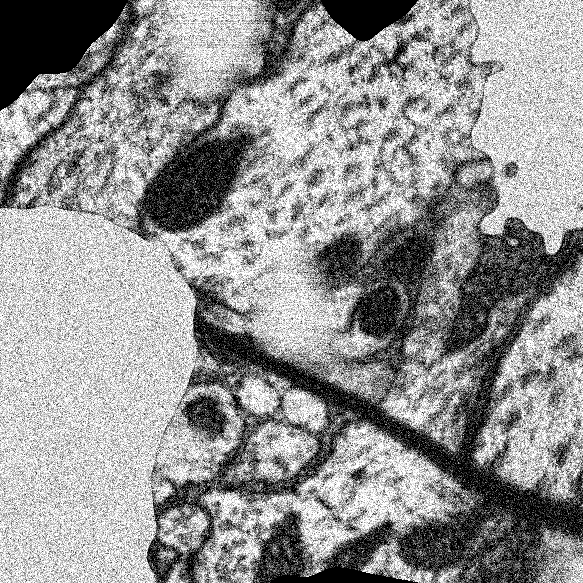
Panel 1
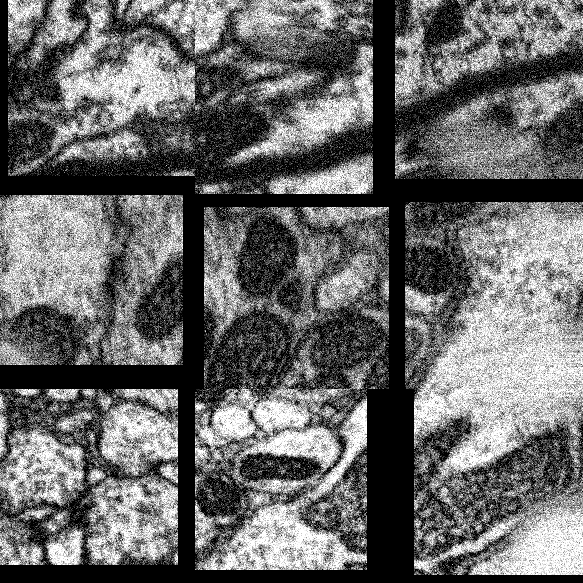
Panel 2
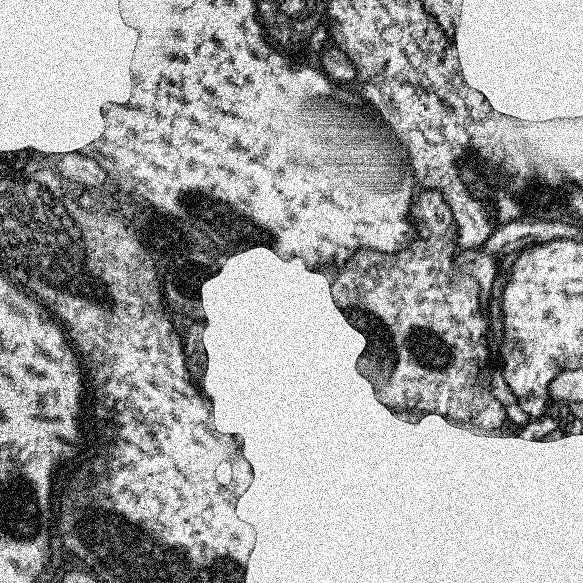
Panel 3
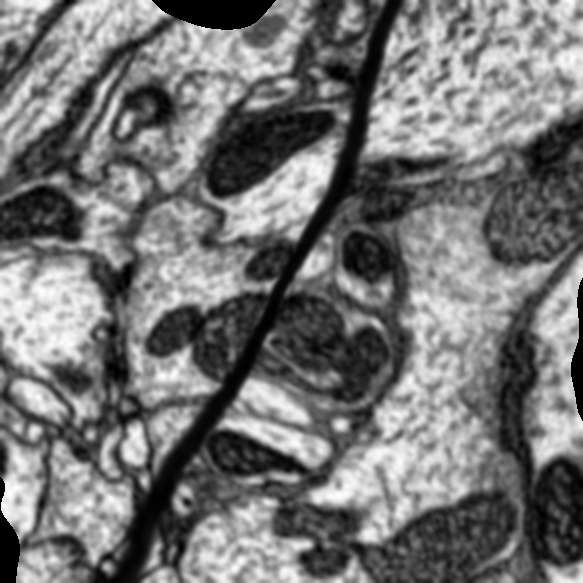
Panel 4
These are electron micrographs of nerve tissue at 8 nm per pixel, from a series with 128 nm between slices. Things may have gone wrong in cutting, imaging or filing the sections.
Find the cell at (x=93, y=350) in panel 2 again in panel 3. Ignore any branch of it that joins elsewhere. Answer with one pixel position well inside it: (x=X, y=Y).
(x=554, y=308)

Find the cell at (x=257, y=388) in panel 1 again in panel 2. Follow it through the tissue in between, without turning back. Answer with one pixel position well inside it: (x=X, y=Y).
(x=235, y=424)

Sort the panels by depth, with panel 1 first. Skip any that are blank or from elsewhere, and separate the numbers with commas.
1, 3, 4, 2

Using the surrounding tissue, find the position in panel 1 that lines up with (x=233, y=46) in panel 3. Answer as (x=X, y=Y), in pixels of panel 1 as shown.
(x=343, y=49)

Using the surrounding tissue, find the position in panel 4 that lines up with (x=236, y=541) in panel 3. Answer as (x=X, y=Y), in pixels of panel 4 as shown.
(x=348, y=521)

